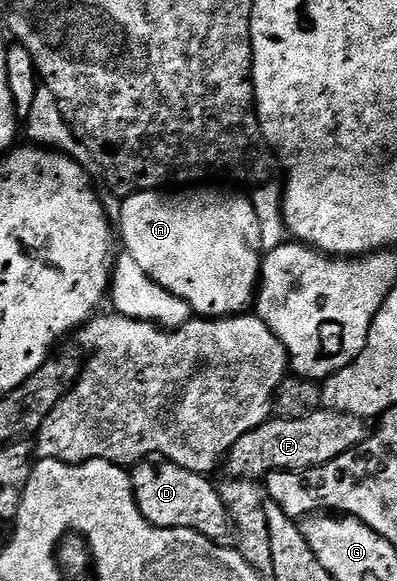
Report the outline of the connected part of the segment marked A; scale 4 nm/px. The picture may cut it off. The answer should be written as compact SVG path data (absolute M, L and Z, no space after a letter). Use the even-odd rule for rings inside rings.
M196 185L191 189L176 189L171 195L171 190L161 189L159 191L133 191L127 196L128 200L120 203L120 214L118 216L118 239L124 242L123 250L138 261L138 269L146 273L150 279L166 289L171 295L177 295L182 301L191 305L197 316L205 319L222 319L229 315L238 315L249 310L260 282L260 264L262 252L260 250L260 230L258 229L258 213L254 209L251 198L247 194L239 195L236 191L219 191L216 185Z

